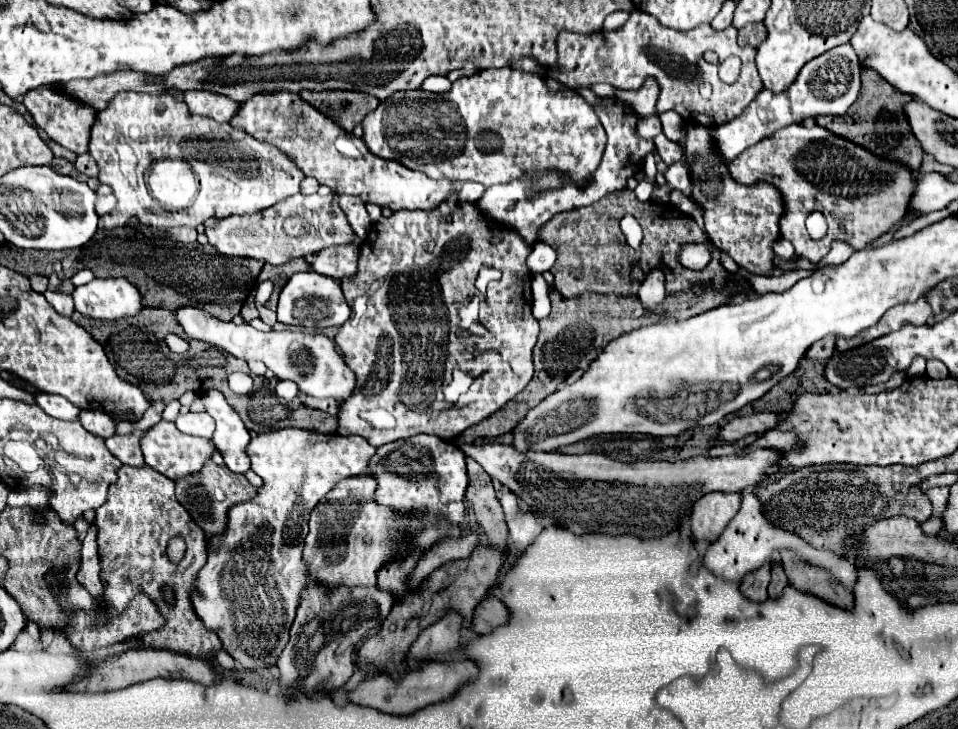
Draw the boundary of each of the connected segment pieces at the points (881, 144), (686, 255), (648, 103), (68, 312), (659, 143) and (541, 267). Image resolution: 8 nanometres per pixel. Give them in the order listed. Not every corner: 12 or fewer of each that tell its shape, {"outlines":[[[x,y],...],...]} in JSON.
{"outlines":[[[862,68],[862,92],[844,116],[816,124],[920,168],[924,152],[902,106],[912,96]],[[682,244],[678,262],[702,270],[712,254],[704,244]],[[652,78],[640,90],[598,83],[598,96],[616,96],[640,115],[657,115],[660,89]],[[46,290],[44,296],[58,314],[71,317],[71,295]],[[654,138],[654,146],[664,164],[674,164],[682,156],[682,146]],[[534,244],[528,256],[532,274],[552,268],[556,252],[548,244]]]}

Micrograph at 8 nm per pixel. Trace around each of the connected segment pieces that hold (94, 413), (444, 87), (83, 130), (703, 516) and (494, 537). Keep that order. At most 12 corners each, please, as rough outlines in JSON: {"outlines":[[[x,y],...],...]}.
{"outlines":[[[82,410],[82,426],[100,438],[116,434],[114,420],[100,410]],[[430,76],[422,90],[442,94],[452,88],[446,76]],[[52,86],[24,94],[38,128],[88,152],[96,112]],[[740,492],[694,502],[694,540],[714,542],[734,518]],[[468,458],[466,500],[494,546],[506,546],[508,526],[492,478]]]}

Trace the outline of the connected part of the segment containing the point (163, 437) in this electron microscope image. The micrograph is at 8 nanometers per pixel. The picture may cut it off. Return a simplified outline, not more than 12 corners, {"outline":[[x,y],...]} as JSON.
{"outline":[[160,420],[142,438],[146,464],[178,480],[216,452]]}

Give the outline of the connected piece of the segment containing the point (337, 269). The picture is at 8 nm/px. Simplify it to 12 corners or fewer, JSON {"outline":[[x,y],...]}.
{"outline":[[330,246],[310,266],[318,274],[340,278],[356,272],[360,248]]}

